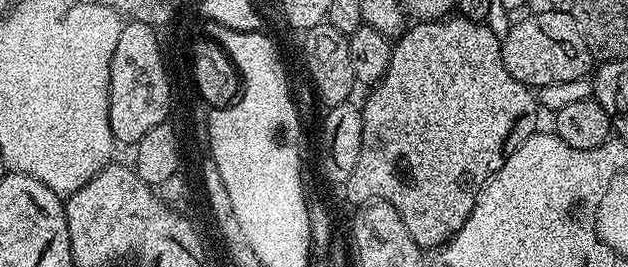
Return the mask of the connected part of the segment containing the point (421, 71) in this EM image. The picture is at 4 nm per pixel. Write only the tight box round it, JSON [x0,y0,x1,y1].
[345,16,541,248]

